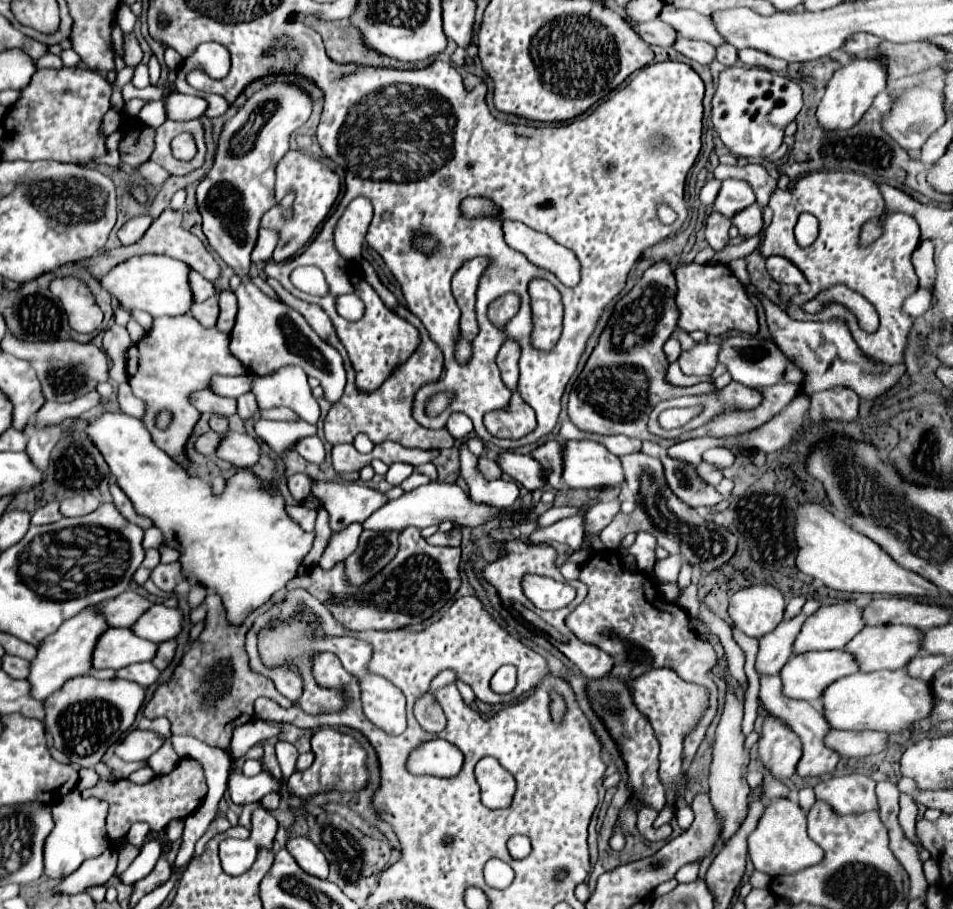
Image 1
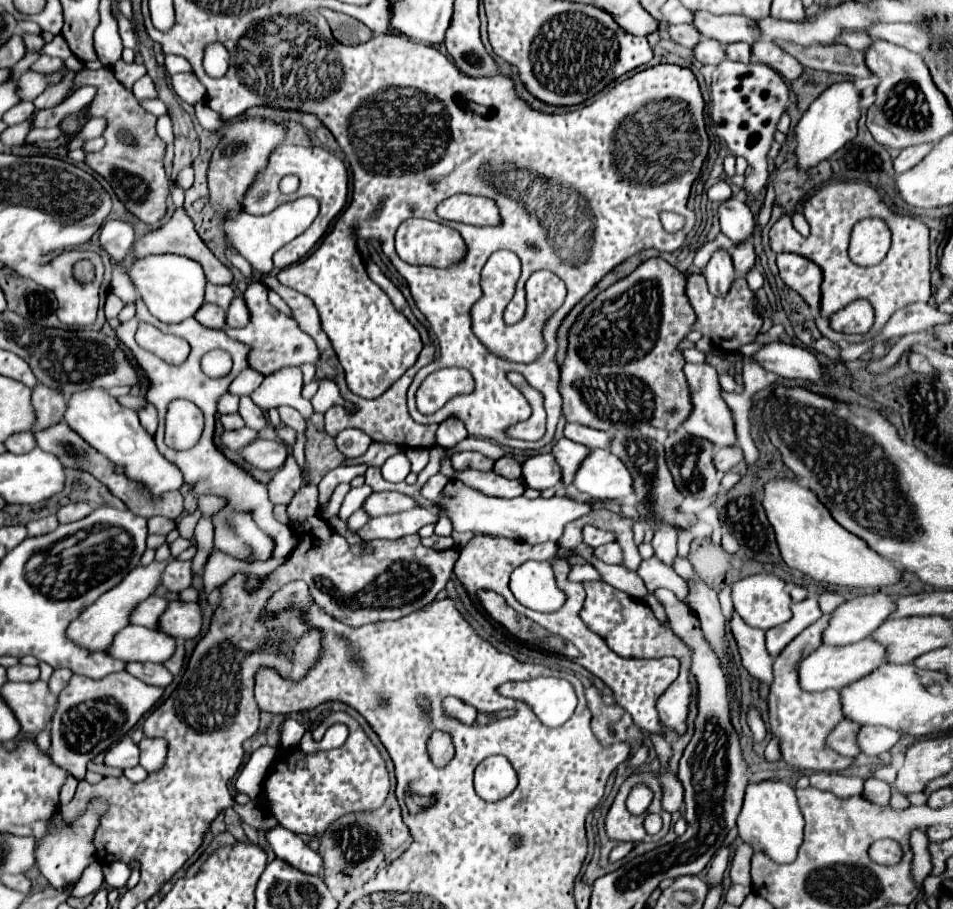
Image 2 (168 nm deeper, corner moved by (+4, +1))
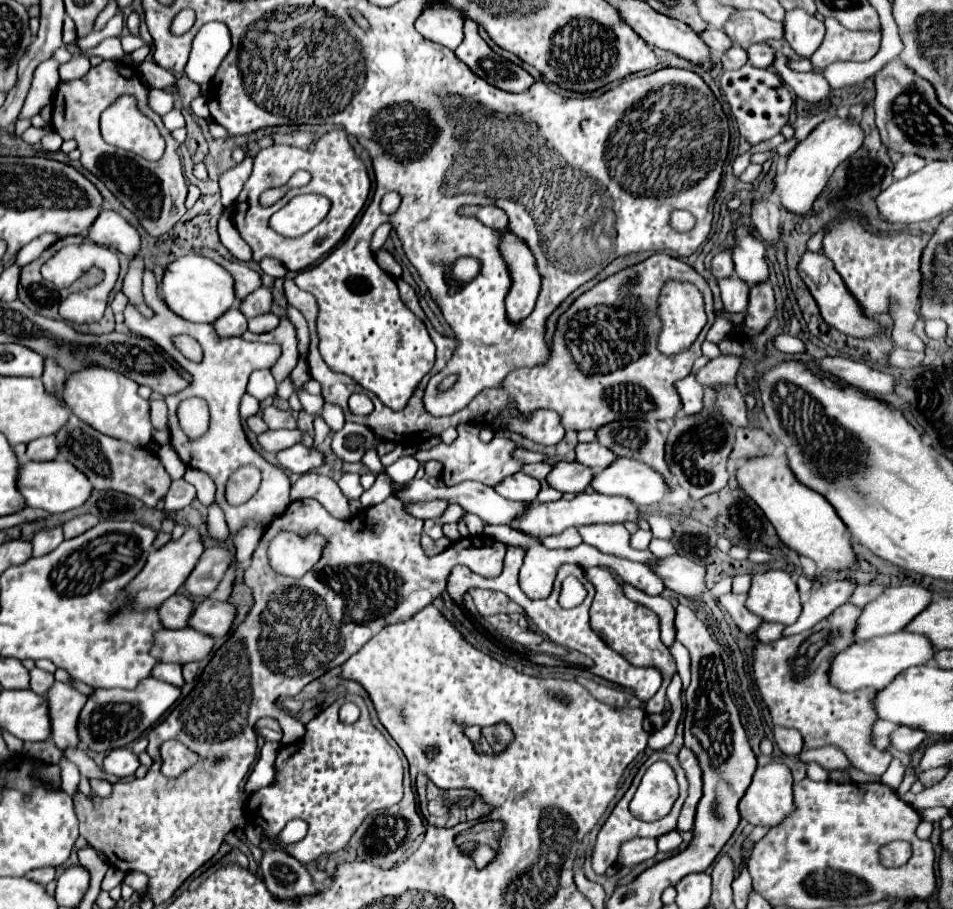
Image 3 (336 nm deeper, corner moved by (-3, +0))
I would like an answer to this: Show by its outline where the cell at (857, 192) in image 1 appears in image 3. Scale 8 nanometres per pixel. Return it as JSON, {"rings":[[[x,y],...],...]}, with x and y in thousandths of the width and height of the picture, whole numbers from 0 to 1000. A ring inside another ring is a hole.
{"rings":[[[898,240],[873,246],[873,251],[869,251],[869,255],[865,260],[865,279],[873,286],[877,299],[884,304],[886,312],[896,323],[896,328],[905,334],[907,345],[911,345],[911,348],[932,343],[934,328],[940,328],[942,334],[963,330],[963,323],[965,323],[965,282],[967,282],[970,271],[972,271],[972,264],[967,260],[957,260],[951,255],[919,260],[919,257],[911,255],[909,249],[902,246],[902,242],[898,242]]]}

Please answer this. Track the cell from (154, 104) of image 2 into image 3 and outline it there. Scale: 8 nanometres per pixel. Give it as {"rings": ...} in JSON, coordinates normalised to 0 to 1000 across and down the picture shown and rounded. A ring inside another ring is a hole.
{"rings":[[[180,121],[180,123],[176,123],[174,128],[170,128],[170,136],[180,145],[180,143],[185,143],[185,141],[191,141],[193,139],[193,128],[191,128],[191,123],[189,121]]]}

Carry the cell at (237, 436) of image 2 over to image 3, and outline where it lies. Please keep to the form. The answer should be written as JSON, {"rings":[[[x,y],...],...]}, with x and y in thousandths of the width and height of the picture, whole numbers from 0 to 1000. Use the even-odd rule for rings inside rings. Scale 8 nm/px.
{"rings":[[[308,471],[308,473],[281,473],[271,480],[271,486],[277,495],[290,499],[298,493],[304,493],[306,488],[317,486],[317,480],[319,480],[319,475],[313,471]]]}

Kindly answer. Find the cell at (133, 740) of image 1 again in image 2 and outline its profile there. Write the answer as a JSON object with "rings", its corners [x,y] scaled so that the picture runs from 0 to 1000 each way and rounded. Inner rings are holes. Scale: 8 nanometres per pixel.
{"rings":[[[129,811],[123,820],[110,826],[110,842],[133,846],[146,842],[146,820],[137,811]]]}

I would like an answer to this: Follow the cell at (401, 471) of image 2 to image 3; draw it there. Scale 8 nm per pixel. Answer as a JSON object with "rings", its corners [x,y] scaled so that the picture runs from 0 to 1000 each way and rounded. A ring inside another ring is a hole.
{"rings":[[[424,502],[424,504],[416,506],[413,510],[409,510],[409,513],[405,515],[405,519],[411,524],[411,528],[413,528],[416,532],[426,532],[426,530],[430,530],[430,528],[437,524],[439,513],[441,513],[441,510],[439,510],[437,504]]]}

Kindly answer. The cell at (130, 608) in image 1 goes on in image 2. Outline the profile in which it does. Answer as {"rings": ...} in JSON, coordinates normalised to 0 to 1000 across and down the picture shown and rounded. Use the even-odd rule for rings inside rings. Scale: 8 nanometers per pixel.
{"rings":[[[158,655],[156,659],[148,661],[140,670],[140,677],[135,677],[135,685],[137,688],[150,688],[150,690],[163,692],[165,690],[165,681],[173,672],[173,668],[175,668],[175,659]]]}

